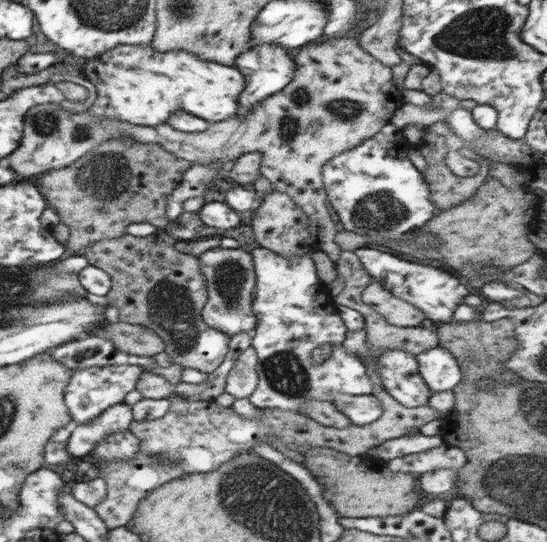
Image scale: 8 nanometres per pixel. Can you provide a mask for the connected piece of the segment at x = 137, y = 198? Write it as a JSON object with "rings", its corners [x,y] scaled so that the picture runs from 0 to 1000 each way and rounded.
{"rings":[[[207,253],[159,279],[137,299],[115,310],[82,315],[71,328],[68,347],[88,380],[102,391],[108,410],[124,419],[117,461],[139,465],[150,458],[159,459],[176,445],[219,439],[229,432],[229,419],[239,411],[269,410],[285,421],[298,421],[309,410],[302,387],[303,365],[329,338],[333,321],[347,304],[333,286],[313,282],[289,264],[256,264],[236,253]]]}

